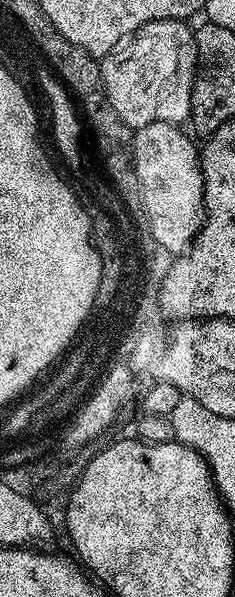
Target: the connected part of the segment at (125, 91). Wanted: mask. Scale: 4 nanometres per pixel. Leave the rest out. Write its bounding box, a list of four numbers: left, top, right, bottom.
[100,20,197,128]

